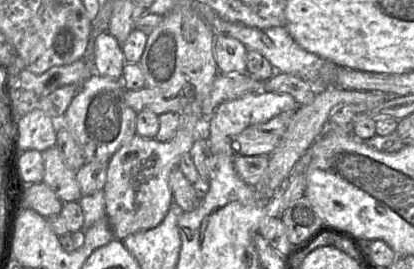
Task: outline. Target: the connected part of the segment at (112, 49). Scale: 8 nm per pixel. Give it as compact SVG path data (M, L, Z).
M108 31L99 34L94 44L95 73L113 79L121 79L125 63L127 62L122 46L116 38Z

